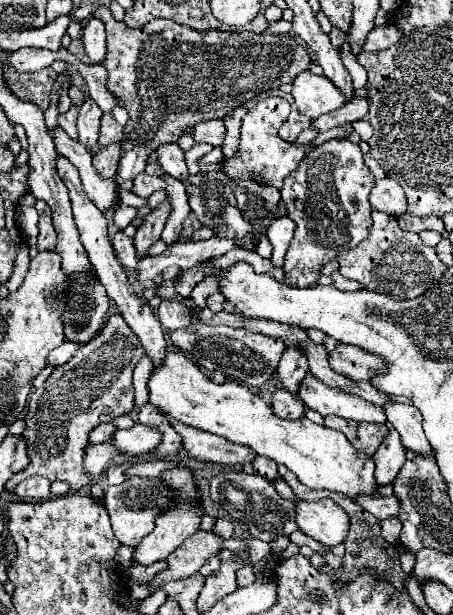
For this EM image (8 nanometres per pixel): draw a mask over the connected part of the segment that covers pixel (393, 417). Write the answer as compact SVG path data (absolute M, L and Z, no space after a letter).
M389 400L383 408L387 414L387 420L399 432L405 448L409 448L417 454L423 454L423 456L433 454L433 448L429 446L429 442L423 434L423 428L421 428L421 412L415 406Z

